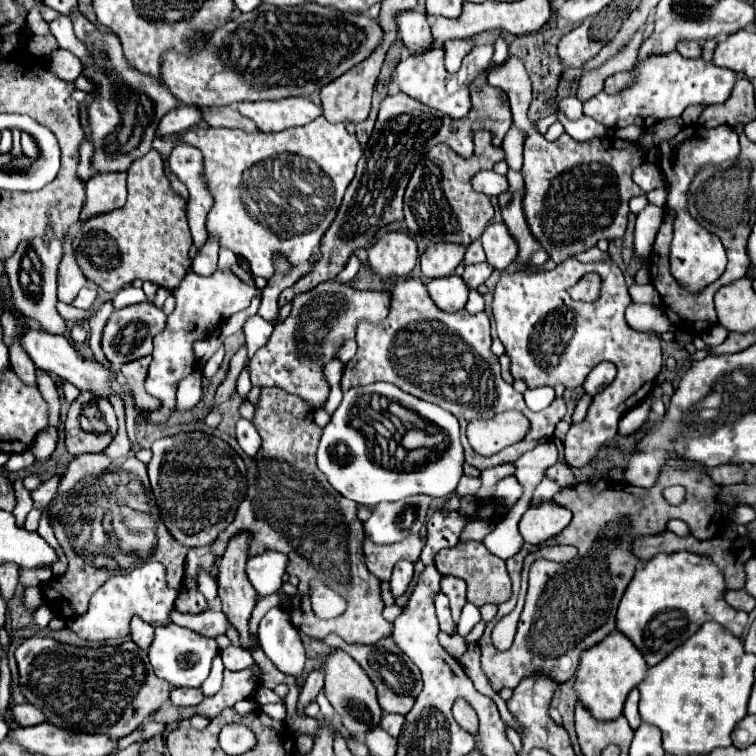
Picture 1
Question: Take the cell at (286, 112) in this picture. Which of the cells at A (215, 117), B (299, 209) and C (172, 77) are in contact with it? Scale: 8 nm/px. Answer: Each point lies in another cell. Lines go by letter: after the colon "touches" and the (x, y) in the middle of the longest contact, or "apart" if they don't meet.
A: touches (248, 117)
B: touches (291, 126)
C: touches (274, 99)

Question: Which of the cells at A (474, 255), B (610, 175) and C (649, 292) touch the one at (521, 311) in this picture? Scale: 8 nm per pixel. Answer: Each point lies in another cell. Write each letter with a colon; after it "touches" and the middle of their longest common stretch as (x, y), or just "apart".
A: apart
B: touches (565, 260)
C: touches (629, 294)

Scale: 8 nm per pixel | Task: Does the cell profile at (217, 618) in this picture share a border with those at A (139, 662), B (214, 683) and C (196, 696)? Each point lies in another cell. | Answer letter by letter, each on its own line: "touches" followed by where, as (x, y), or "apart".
A: apart
B: apart
C: apart

